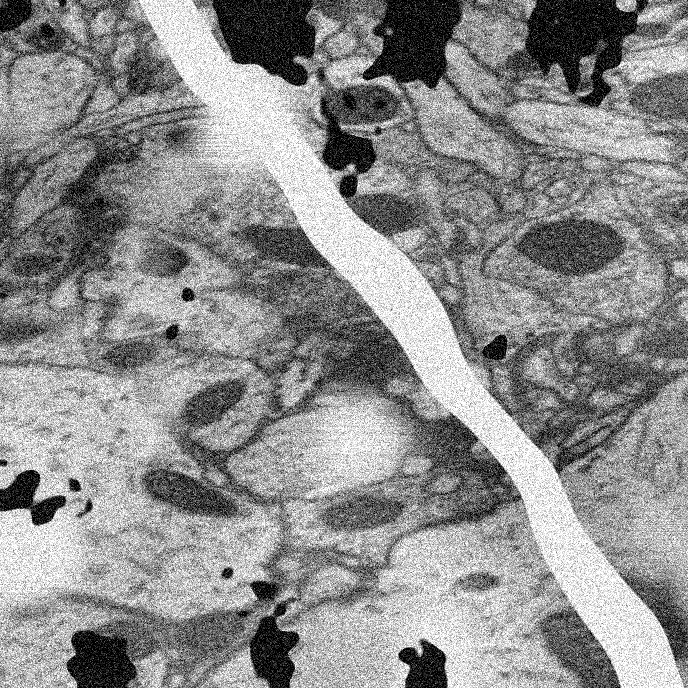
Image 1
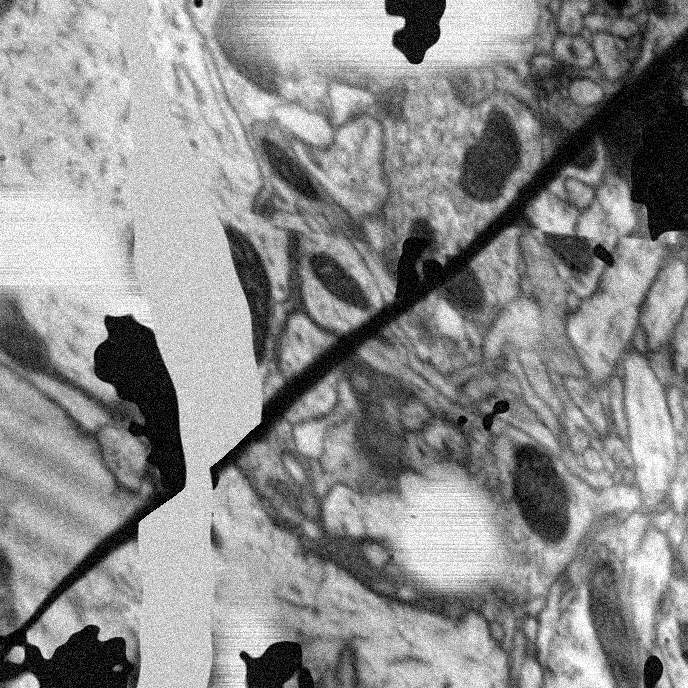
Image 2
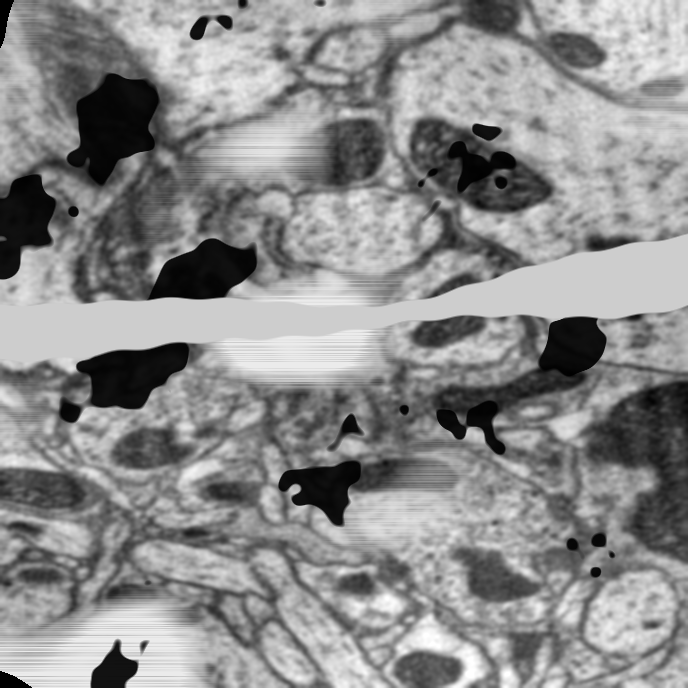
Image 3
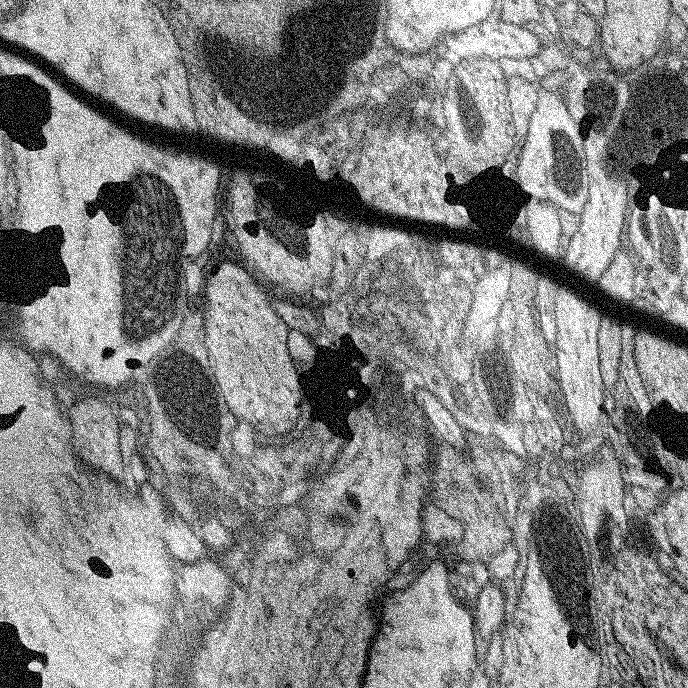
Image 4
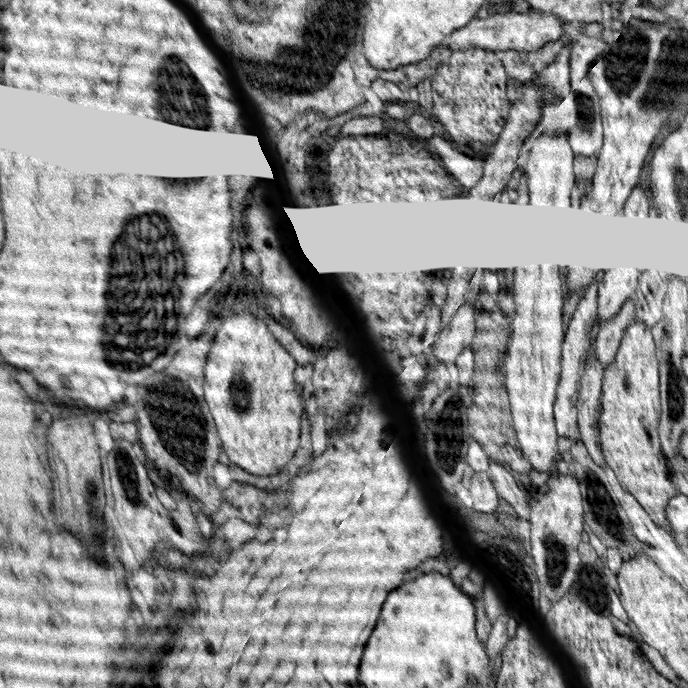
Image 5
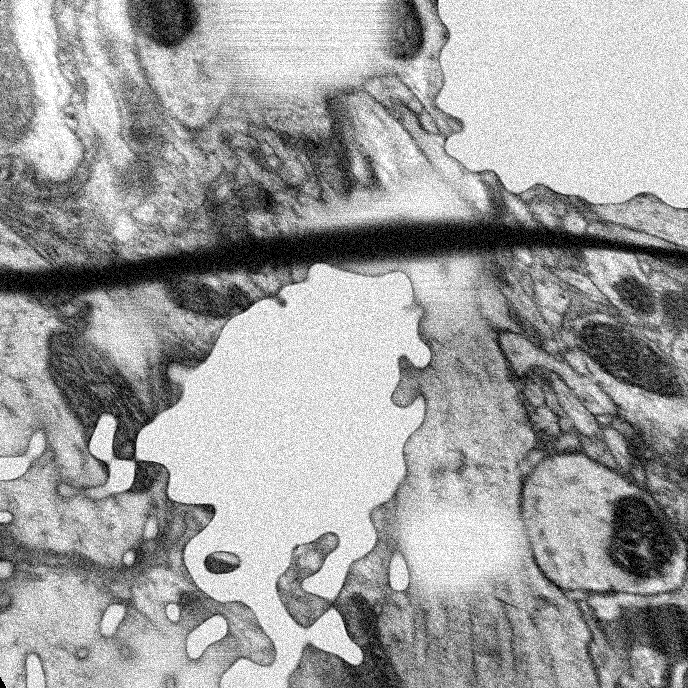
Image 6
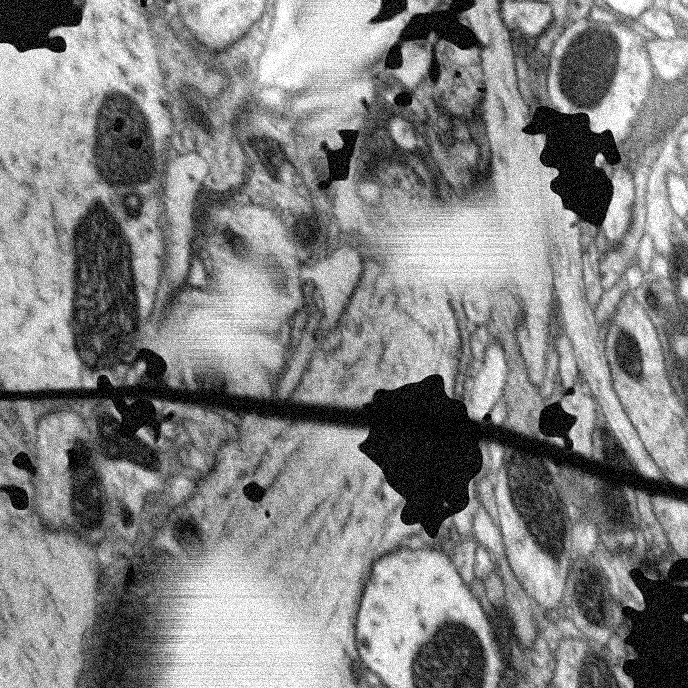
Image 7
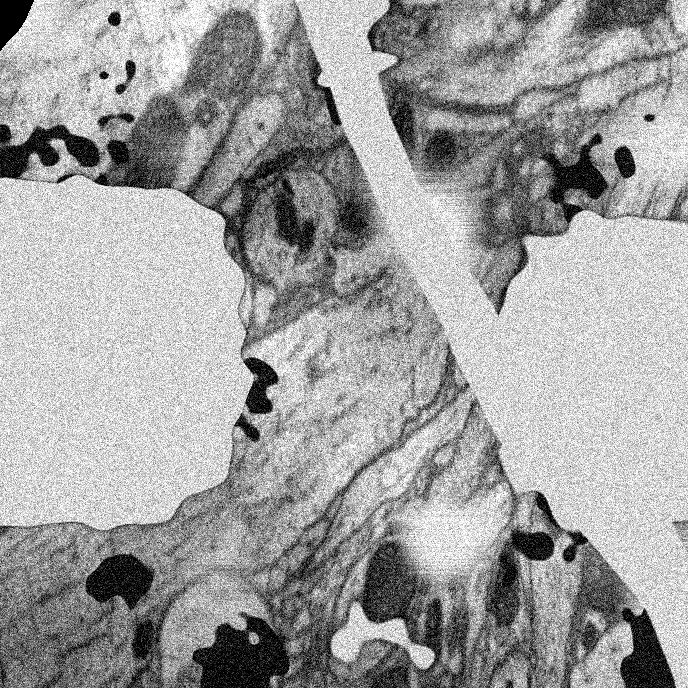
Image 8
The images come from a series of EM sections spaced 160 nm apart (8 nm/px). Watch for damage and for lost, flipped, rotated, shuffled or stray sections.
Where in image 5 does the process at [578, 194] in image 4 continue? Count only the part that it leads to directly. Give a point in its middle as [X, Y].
[575, 110]

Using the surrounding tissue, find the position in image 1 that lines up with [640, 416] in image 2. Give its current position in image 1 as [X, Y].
[527, 134]

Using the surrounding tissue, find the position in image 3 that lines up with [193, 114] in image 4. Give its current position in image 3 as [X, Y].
[642, 357]

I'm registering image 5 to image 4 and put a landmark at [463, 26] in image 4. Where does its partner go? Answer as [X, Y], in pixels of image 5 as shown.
[463, 32]

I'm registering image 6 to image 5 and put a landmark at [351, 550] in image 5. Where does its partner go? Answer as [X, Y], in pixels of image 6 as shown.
[467, 486]

